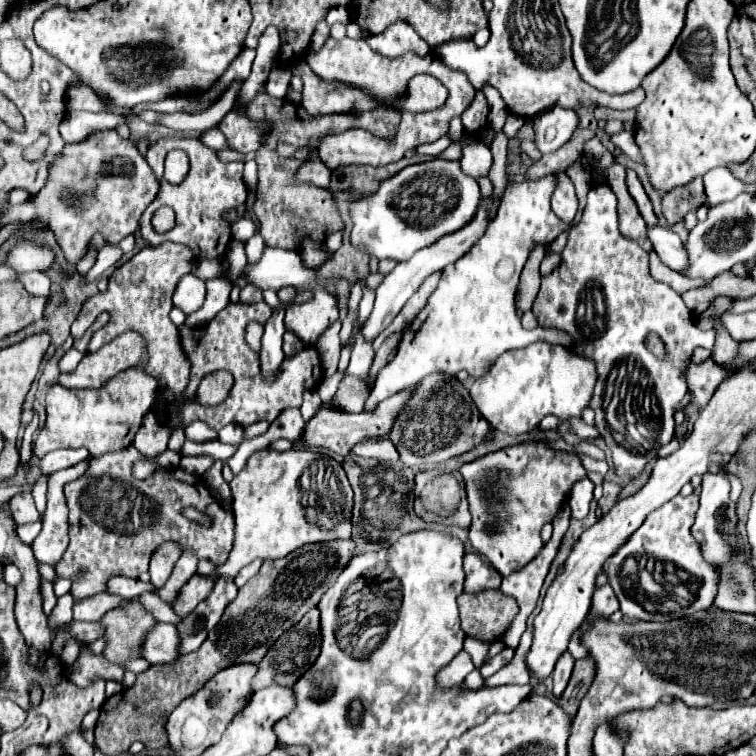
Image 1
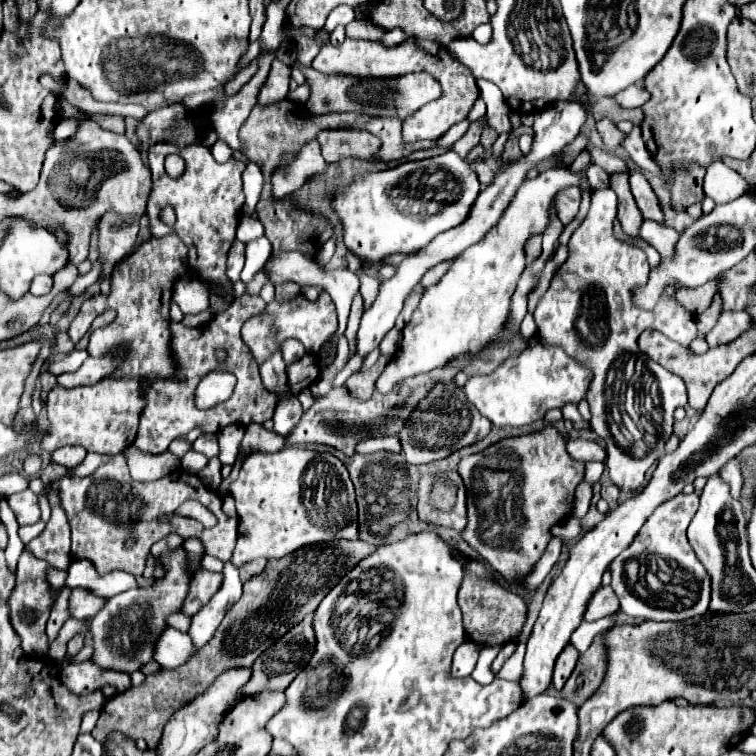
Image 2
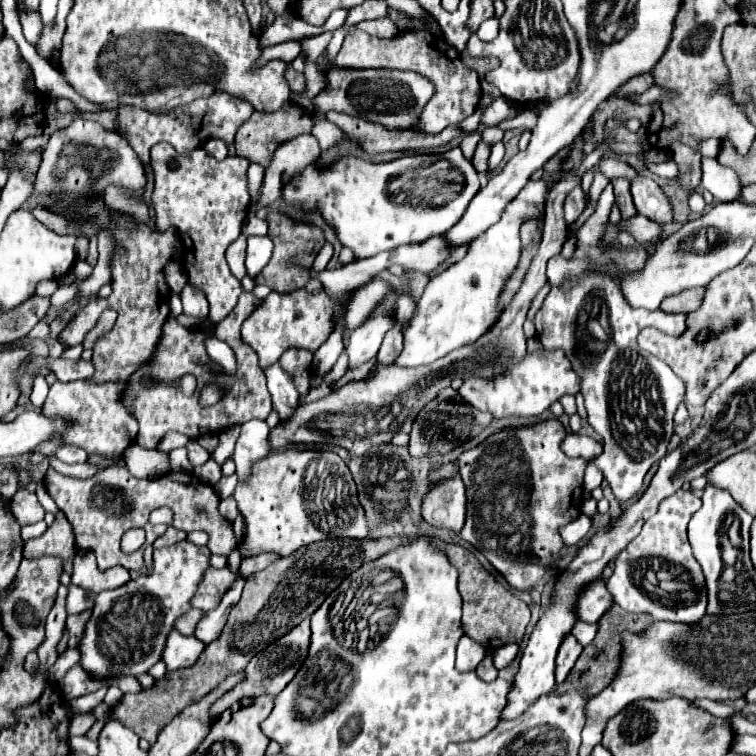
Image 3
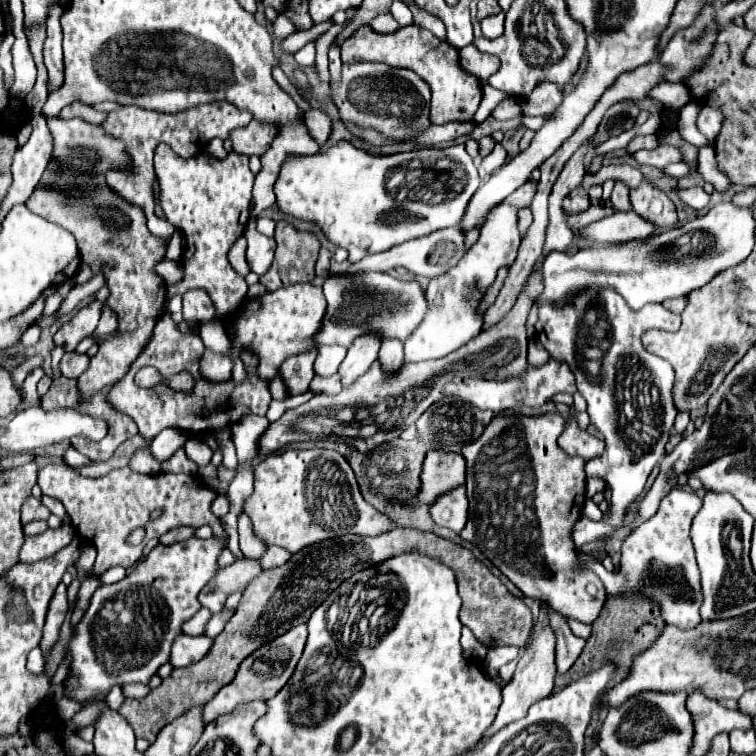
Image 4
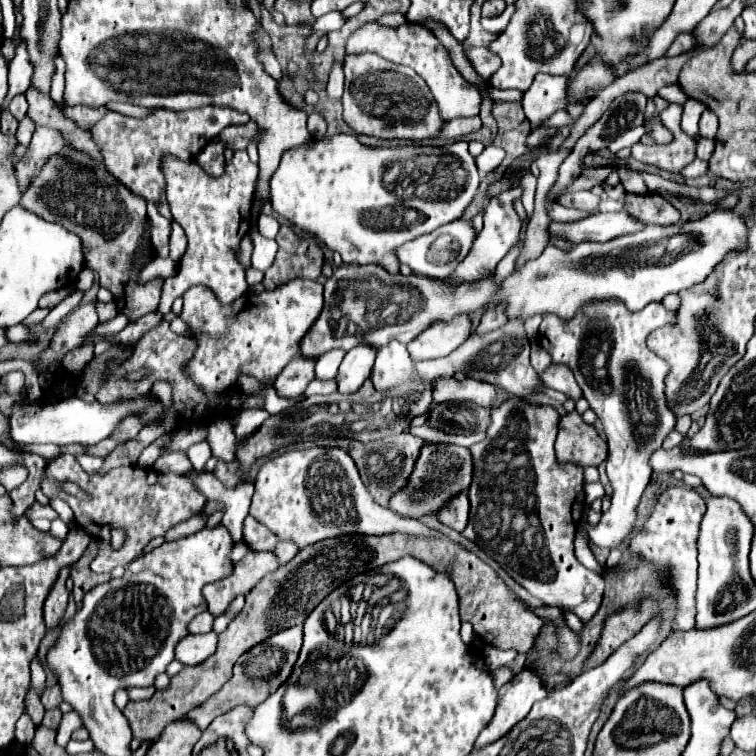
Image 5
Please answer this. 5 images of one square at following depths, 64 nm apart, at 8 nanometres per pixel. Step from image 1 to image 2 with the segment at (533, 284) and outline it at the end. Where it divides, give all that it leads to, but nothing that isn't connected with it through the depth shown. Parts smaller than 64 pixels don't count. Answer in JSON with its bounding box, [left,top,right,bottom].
[526,236,542,266]

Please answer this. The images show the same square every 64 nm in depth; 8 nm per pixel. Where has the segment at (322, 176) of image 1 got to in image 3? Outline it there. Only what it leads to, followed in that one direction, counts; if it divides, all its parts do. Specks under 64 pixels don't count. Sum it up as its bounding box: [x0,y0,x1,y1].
[252,134,320,212]

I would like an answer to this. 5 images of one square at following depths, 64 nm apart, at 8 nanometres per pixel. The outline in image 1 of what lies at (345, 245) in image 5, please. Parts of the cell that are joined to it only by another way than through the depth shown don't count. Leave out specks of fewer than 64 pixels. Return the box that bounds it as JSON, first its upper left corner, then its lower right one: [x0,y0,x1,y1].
[350,158,482,262]

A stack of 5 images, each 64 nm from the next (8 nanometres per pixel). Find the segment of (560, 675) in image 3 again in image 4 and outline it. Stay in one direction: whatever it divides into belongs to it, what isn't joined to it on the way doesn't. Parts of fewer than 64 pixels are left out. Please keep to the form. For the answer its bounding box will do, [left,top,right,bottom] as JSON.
[548,610,586,674]

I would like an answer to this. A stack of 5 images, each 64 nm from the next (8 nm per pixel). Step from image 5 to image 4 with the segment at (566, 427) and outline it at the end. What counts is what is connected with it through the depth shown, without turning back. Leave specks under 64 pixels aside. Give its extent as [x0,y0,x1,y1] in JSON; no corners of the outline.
[558,416,604,460]

